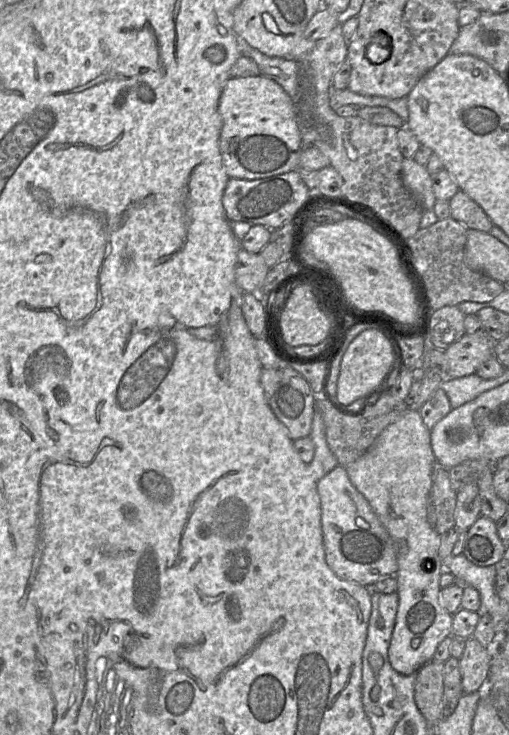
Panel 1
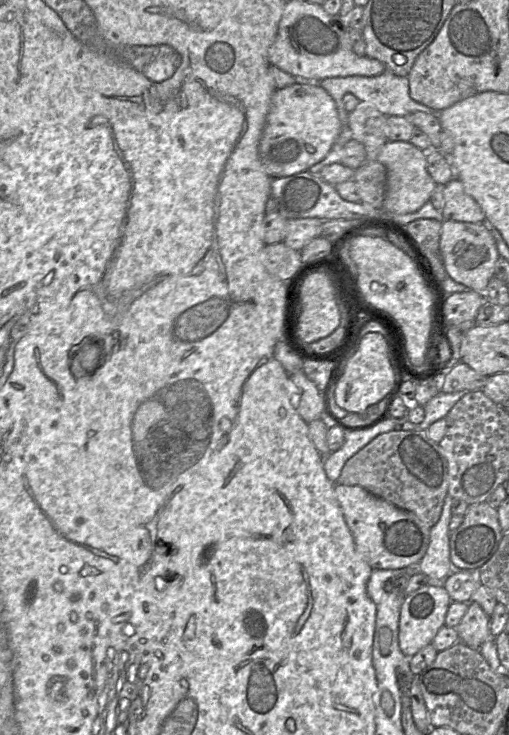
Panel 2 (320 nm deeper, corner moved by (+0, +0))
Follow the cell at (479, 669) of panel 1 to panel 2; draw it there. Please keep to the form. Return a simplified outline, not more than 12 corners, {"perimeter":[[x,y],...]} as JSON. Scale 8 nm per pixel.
{"perimeter":[[470,601],[456,627],[459,641],[479,649],[492,637],[489,618]]}

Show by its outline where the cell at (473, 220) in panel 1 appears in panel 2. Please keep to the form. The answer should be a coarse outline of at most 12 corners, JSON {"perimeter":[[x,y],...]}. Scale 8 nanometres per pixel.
{"perimeter":[[454,177],[444,186],[444,220],[482,223],[480,205]]}

